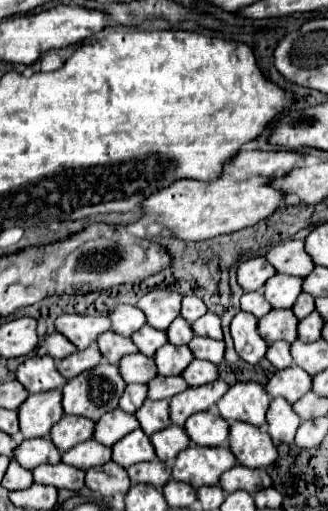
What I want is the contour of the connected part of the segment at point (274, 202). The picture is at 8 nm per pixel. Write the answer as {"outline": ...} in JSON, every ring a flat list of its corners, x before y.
{"outline":[[241,151,233,157,233,163,229,163,221,179,209,183,179,179,165,187,165,191,157,191,145,199,143,209,147,215,161,213,159,223,175,231,175,237,183,241,205,241,217,235,235,233,267,219,285,203,285,193,277,191,271,183,277,177,285,177,291,169,301,165,303,159,305,155,297,151]]}

